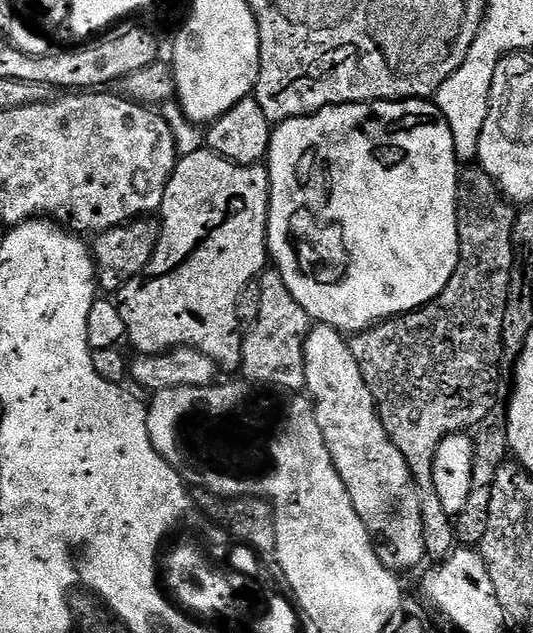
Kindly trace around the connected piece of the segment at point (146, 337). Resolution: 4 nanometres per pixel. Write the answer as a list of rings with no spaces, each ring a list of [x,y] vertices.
[[[206,147],[195,149],[192,153],[187,153],[178,158],[175,163],[175,170],[165,187],[163,201],[159,204],[157,213],[161,218],[159,227],[159,242],[155,248],[153,259],[137,274],[125,287],[121,287],[117,294],[117,304],[121,311],[121,319],[125,319],[126,340],[131,341],[131,345],[136,350],[136,354],[157,354],[164,353],[170,349],[179,349],[187,346],[203,352],[209,359],[215,361],[220,370],[238,370],[243,363],[243,339],[244,330],[237,319],[237,295],[249,282],[256,280],[268,268],[269,254],[267,252],[267,216],[269,215],[269,203],[271,202],[271,180],[267,174],[266,164],[238,165],[221,155],[211,152]]]

